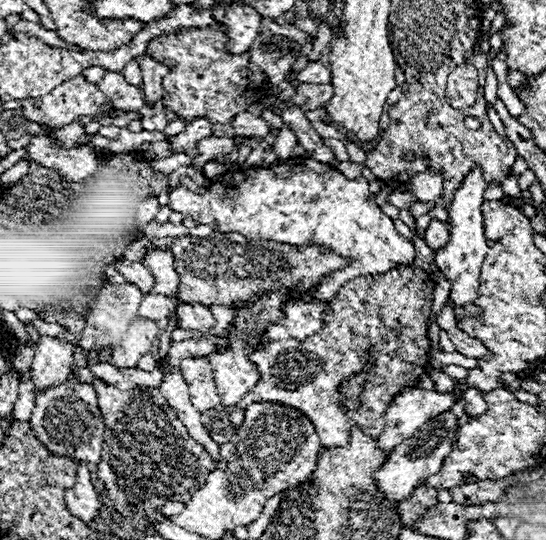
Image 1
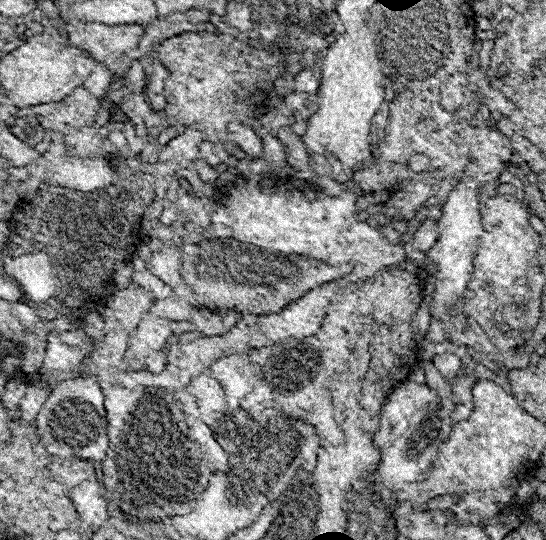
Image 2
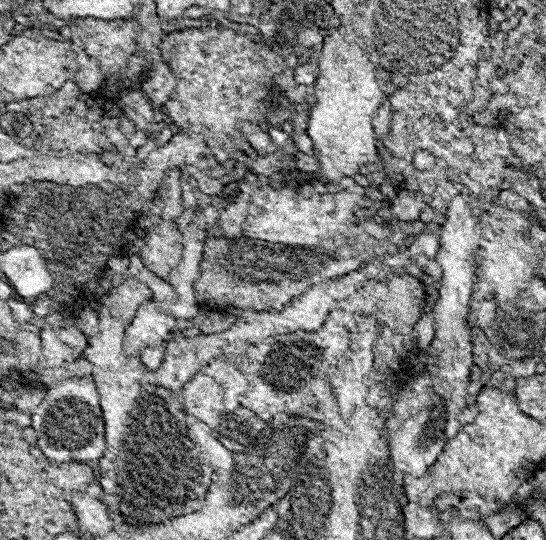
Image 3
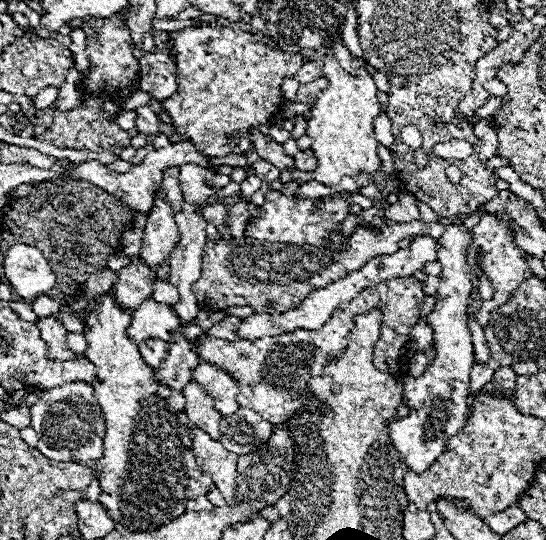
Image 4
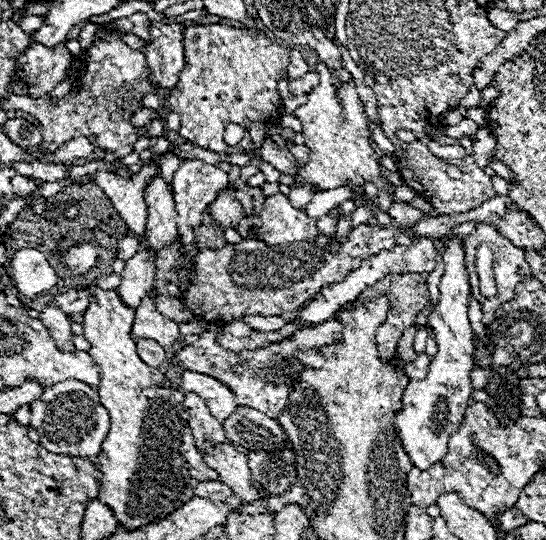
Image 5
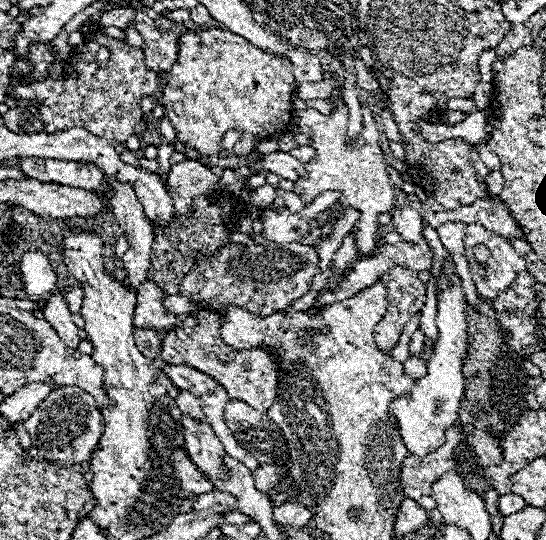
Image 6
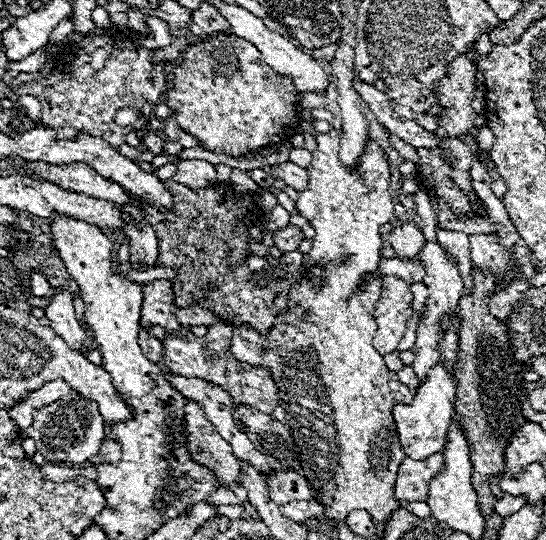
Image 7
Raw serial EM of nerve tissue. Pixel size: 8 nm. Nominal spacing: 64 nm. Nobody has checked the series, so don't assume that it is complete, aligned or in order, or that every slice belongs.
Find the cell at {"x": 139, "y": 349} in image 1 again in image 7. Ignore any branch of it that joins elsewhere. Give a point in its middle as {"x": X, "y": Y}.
{"x": 158, "y": 307}

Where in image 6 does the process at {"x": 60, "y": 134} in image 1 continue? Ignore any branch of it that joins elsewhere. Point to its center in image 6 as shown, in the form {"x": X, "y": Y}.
{"x": 110, "y": 102}

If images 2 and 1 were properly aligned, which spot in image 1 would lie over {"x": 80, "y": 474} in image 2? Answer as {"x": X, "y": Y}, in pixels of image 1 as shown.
{"x": 73, "y": 477}

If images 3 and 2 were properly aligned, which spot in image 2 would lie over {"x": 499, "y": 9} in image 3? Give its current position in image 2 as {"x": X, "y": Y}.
{"x": 486, "y": 18}

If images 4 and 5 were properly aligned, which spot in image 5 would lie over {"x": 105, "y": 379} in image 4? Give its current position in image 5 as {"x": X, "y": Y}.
{"x": 105, "y": 377}

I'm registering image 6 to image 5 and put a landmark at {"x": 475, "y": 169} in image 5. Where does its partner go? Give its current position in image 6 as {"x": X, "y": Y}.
{"x": 476, "y": 167}

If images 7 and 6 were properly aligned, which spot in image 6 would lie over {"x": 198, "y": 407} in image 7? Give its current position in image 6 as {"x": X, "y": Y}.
{"x": 191, "y": 406}

